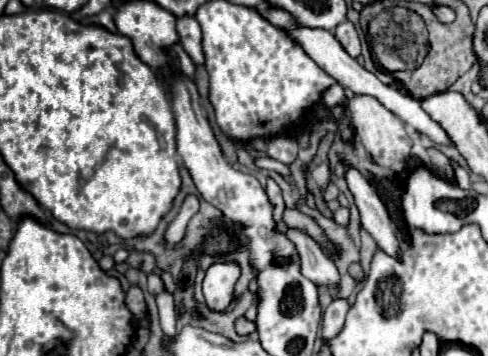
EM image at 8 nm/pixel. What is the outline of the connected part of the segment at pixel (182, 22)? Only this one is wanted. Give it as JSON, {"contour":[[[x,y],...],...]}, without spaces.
{"contour":[[[181,16],[177,18],[177,34],[183,50],[191,56],[195,64],[203,64],[203,48],[201,48],[201,28],[195,20],[195,16]]]}

